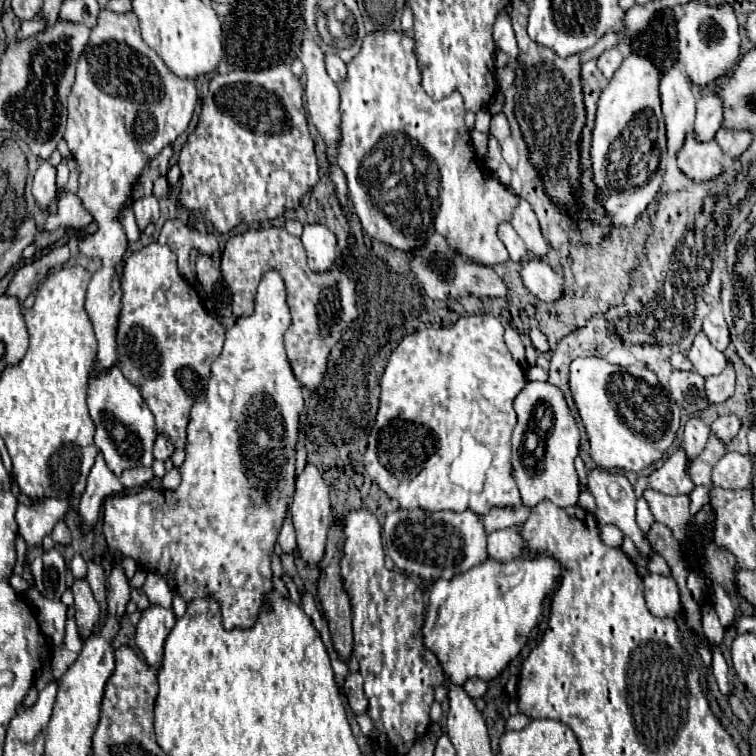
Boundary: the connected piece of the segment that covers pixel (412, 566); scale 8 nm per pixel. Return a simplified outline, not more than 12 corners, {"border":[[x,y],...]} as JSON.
{"border":[[474,512],[386,514],[400,570],[452,578],[488,558]]}

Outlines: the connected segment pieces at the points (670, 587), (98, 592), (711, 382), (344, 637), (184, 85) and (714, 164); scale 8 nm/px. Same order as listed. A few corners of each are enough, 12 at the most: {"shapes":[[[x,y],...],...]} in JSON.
{"shapes":[[[644,576],[648,610],[658,618],[680,614],[676,582]],[[88,560],[86,580],[100,608],[106,608],[106,578],[100,564]],[[734,368],[706,380],[710,404],[724,404],[734,394]],[[338,520],[328,530],[318,598],[340,658],[352,652],[350,600],[340,574],[346,542]],[[100,12],[64,140],[102,262],[86,294],[96,372],[118,364],[120,216],[198,94]],[[688,134],[678,150],[678,168],[694,182],[720,174],[716,140]]]}

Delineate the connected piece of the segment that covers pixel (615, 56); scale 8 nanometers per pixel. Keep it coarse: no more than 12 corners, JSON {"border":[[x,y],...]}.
{"border":[[620,48],[606,50],[598,58],[600,72],[610,80],[624,56]]}

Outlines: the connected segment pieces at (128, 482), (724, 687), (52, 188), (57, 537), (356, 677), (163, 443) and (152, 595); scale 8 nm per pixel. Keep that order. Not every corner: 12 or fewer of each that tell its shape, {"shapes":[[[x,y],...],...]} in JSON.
{"shapes":[[[132,468],[120,476],[124,486],[144,486],[152,468]],[[719,646],[712,647],[712,672],[720,692],[730,694],[728,666]],[[46,160],[32,180],[32,196],[40,210],[58,196],[56,168]],[[62,520],[54,526],[52,540],[60,546],[70,542]],[[350,672],[344,682],[344,694],[354,714],[366,712],[364,680]],[[164,434],[156,438],[154,458],[168,460],[174,454],[174,444]],[[148,572],[142,590],[152,604],[172,606],[164,576]]]}

